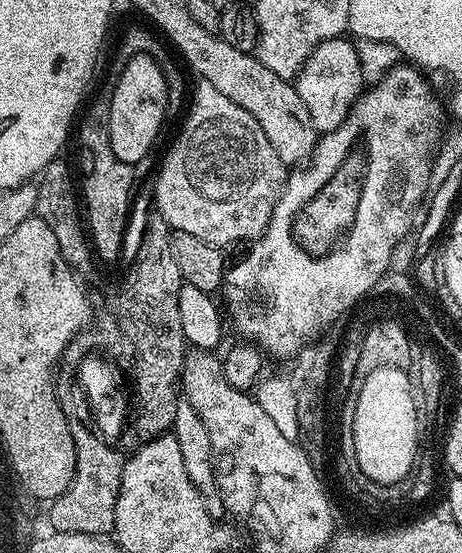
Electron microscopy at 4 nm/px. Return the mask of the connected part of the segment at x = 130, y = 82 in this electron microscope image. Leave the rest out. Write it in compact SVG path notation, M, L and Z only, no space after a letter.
M144 54L131 57L115 82L114 96L111 98L109 132L115 157L135 165L148 152L154 151L153 143L165 124L168 105L167 82L163 78L160 63Z

